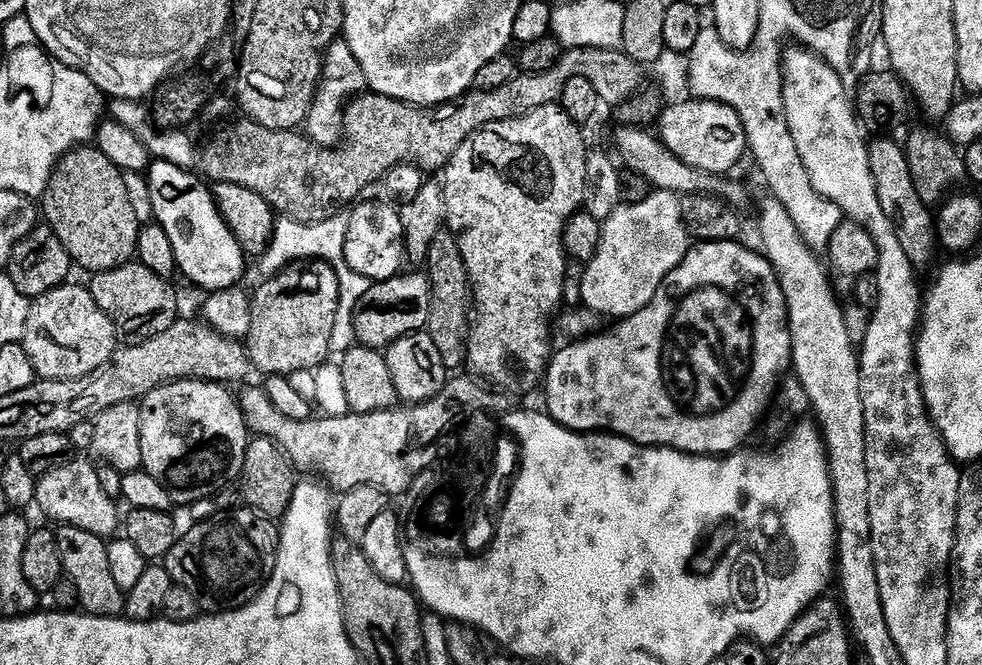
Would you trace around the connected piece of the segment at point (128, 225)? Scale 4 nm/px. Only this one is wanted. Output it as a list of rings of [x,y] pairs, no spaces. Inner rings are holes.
[[[81,146],[73,148],[56,163],[48,188],[44,191],[42,216],[43,219],[44,216],[48,219],[45,220],[47,227],[52,228],[54,234],[58,234],[62,246],[66,246],[66,250],[72,255],[73,265],[80,267],[81,264],[88,274],[118,268],[137,255],[142,220],[136,213],[136,204],[132,201],[128,184],[124,180],[127,180],[125,173],[118,166],[114,166],[114,162],[110,162],[110,158],[106,158],[106,154],[102,154],[99,148]]]

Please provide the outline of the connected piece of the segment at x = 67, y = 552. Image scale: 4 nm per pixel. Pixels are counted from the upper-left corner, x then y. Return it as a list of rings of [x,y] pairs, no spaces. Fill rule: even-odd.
[[[60,526],[56,532],[56,548],[60,551],[58,564],[65,577],[72,579],[76,587],[79,607],[89,616],[119,617],[124,608],[126,593],[114,582],[114,573],[110,571],[110,554],[105,537],[96,536],[75,526]]]

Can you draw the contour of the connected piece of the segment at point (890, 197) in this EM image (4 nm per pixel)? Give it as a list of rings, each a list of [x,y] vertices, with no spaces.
[[[872,140],[868,146],[870,154],[870,170],[874,174],[878,202],[890,218],[894,230],[898,234],[898,242],[902,242],[902,250],[906,250],[906,258],[910,258],[913,266],[928,264],[932,255],[938,252],[936,238],[936,221],[934,212],[929,205],[924,204],[914,188],[914,181],[910,176],[910,166],[907,165],[907,154],[898,140]]]

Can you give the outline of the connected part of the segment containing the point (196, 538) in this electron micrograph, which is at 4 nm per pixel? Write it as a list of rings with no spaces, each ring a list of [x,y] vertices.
[[[216,519],[193,523],[193,528],[175,541],[162,560],[172,575],[171,583],[190,590],[208,614],[245,608],[266,583],[266,564],[264,568],[255,542],[234,521]]]

